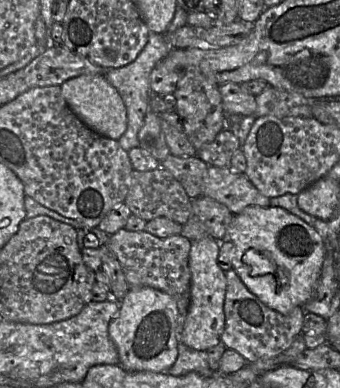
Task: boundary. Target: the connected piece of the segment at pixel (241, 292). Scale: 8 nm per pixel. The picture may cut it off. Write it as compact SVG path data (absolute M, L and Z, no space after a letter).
M233 269L225 272L224 300L225 328L220 341L227 349L241 354L247 363L275 357L287 350L294 339L303 333L304 307L297 306L288 314L281 314L262 303L240 280Z

